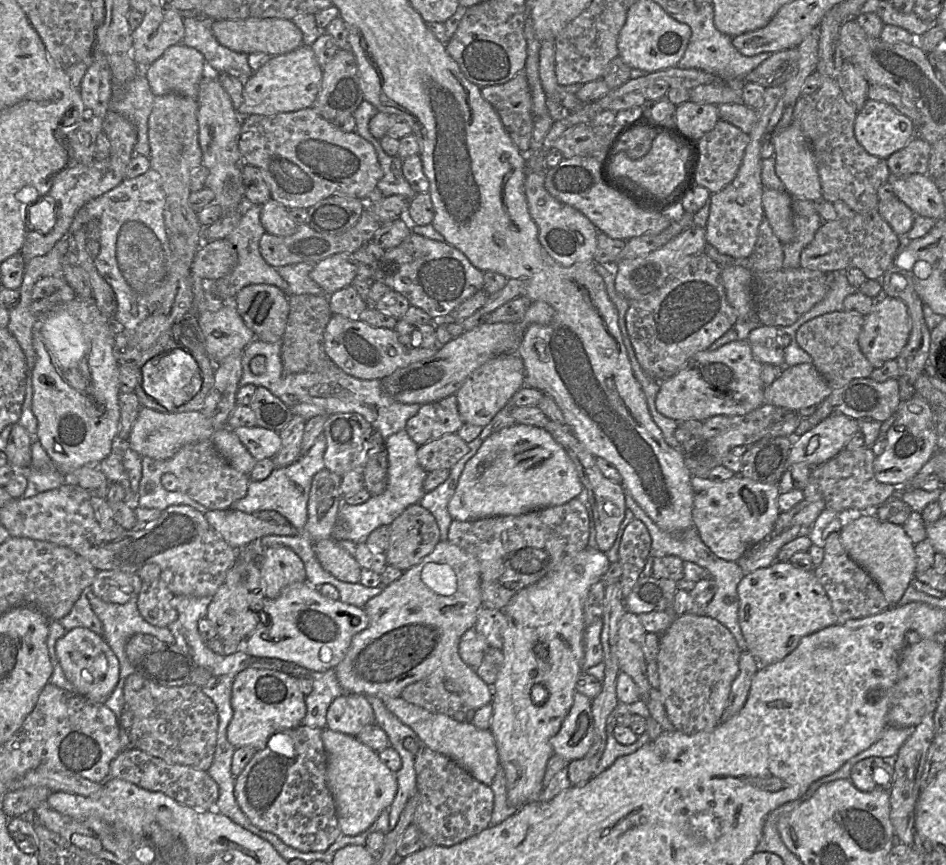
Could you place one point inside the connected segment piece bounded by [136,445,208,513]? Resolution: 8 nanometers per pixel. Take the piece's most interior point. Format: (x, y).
(151, 494)

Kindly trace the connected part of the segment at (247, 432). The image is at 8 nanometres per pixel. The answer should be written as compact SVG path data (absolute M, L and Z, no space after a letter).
M256 425L238 427L233 431L256 461L274 458L281 448L280 434L273 430Z

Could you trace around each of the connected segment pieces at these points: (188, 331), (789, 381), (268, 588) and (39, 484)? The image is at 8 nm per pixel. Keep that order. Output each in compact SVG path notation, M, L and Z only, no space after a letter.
M187 312L180 318L177 318L172 323L172 325L157 339L155 344L150 349L148 349L147 351L143 351L141 359L138 363L138 370L140 371L142 365L144 365L145 362L149 361L155 356L158 356L164 352L168 352L174 349L183 350L189 353L196 360L202 373L201 389L190 401L177 408L165 407L160 403L158 403L154 398L152 399L155 402L156 406L158 406L159 412L165 413L168 412L167 410L176 410L177 413L201 411L204 401L214 384L214 374L216 364L212 361L212 359L210 358L210 356L206 351L204 335L202 333L202 330L198 323L197 315L195 313Z
M813 363L783 367L776 380L764 390L764 404L798 412L819 405L832 387Z
M275 546L264 549L260 559L265 597L277 598L287 588L306 581L301 558L289 547Z
M34 439L32 443L32 461L30 468L26 471L28 486L23 498L52 490L67 483L67 477L51 460L39 440Z

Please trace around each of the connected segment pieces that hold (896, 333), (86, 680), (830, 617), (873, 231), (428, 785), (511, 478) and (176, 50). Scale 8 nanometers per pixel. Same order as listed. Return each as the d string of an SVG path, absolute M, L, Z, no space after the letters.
M882 295L875 299L858 337L860 350L874 368L881 367L888 360L896 360L908 342L911 332L910 317L906 304L899 298Z
M84 627L73 628L57 640L55 648L62 670L75 692L89 701L104 703L119 680L119 661L102 635Z
M776 561L766 568L759 568L744 576L740 581L738 623L748 645L748 651L760 666L767 666L784 659L807 635L837 624L831 601L823 586L811 570L800 570L789 561Z
M879 209L866 213L856 212L852 217L824 222L813 240L802 250L800 265L824 273L860 269L868 279L878 279L891 264L903 238L881 216Z
M422 745L414 757L419 802L412 823L420 831L422 847L450 847L490 826L494 806L491 788L476 780L450 758Z
M515 423L488 436L476 454L468 460L448 503L448 512L453 520L459 521L495 516L517 516L563 505L577 498L583 488L573 461L563 446L545 428Z
M178 43L146 68L146 77L156 96L175 93L196 99L200 83L208 72L201 52Z

